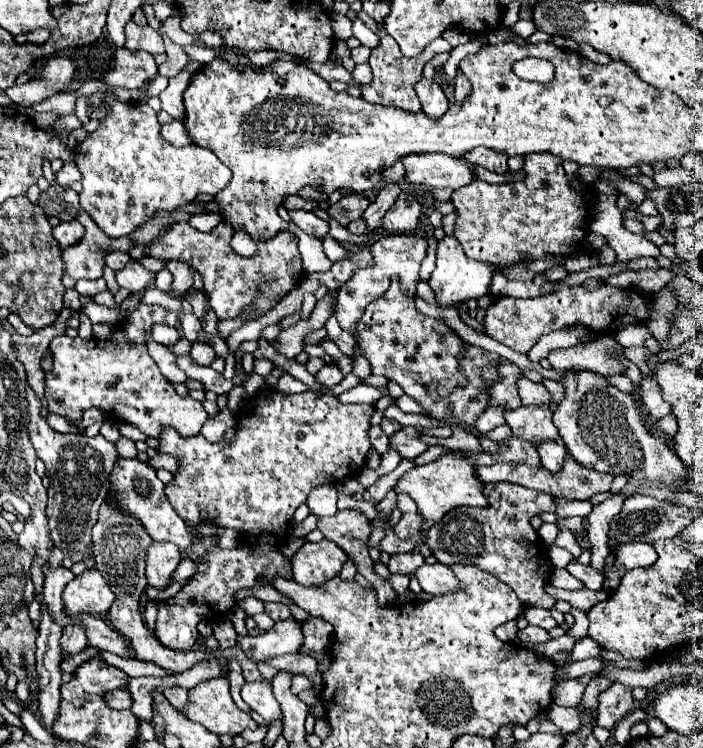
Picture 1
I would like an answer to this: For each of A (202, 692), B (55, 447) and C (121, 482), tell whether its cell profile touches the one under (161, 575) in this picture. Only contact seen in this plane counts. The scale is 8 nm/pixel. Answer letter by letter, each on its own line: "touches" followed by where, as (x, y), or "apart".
A: apart
B: apart
C: touches (171, 543)

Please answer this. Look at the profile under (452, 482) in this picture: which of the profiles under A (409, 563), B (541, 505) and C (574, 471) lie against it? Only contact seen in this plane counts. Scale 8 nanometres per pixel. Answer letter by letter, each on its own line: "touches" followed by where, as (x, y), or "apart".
A: apart
B: touches (447, 512)
C: touches (476, 476)

